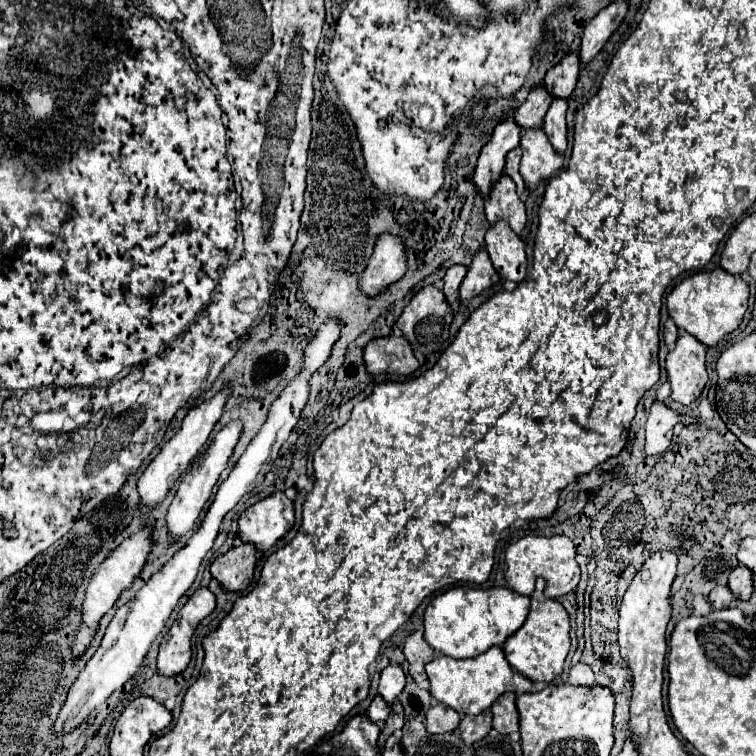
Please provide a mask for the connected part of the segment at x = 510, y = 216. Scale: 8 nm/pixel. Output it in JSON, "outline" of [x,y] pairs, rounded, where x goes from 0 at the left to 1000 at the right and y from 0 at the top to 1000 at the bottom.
{"outline":[[[664,230],[664,235],[651,246],[651,257],[640,267],[640,275],[648,296],[669,291],[683,310],[696,299],[696,272],[683,257],[683,243],[669,230]]]}

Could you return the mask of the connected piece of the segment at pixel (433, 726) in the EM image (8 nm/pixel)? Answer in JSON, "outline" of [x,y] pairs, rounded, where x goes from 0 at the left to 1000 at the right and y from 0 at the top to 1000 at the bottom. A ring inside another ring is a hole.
{"outline":[[[574,931],[563,944],[563,966],[569,971],[587,971],[603,966],[608,958],[608,947],[593,937],[590,931]]]}

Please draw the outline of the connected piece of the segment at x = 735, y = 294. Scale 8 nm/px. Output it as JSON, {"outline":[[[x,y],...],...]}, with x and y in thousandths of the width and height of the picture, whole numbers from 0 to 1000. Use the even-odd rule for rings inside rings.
{"outline":[[[955,354],[942,360],[921,360],[892,378],[884,389],[881,405],[897,437],[921,444],[934,458],[947,458],[981,429],[989,410],[989,376],[979,365],[968,365]]]}

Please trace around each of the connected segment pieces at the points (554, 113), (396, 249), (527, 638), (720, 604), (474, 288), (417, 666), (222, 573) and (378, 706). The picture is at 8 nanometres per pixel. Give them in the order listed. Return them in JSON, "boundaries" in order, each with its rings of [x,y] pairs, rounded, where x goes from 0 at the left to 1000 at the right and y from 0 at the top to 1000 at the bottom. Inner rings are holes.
{"boundaries":[[[[733,132],[730,140],[725,143],[725,148],[720,153],[720,164],[717,164],[717,172],[722,175],[728,190],[735,196],[738,204],[746,204],[749,193],[751,193],[746,151],[749,151],[749,135],[746,132]]],[[[508,310],[497,320],[495,336],[487,344],[487,352],[479,362],[476,381],[487,392],[497,392],[503,384],[532,368],[537,360],[537,339],[534,323],[526,312]]],[[[714,765],[704,786],[704,799],[696,823],[688,833],[683,833],[683,839],[677,839],[667,849],[667,865],[675,881],[706,902],[730,902],[733,897],[738,897],[743,892],[746,870],[754,860],[754,815],[738,794],[720,788],[720,775],[722,772]]],[[[947,775],[942,783],[939,783],[939,799],[947,804],[947,807],[955,807],[955,804],[963,804],[971,794],[968,783],[963,775]]],[[[635,331],[619,354],[616,368],[611,370],[608,397],[622,397],[622,394],[632,392],[635,386],[651,381],[656,373],[661,373],[661,368],[659,368],[651,347],[643,336],[643,331]]],[[[558,833],[542,839],[534,849],[534,865],[542,876],[542,894],[550,899],[550,902],[558,902],[558,899],[566,899],[563,889],[561,889],[561,881],[569,876],[569,860],[566,860],[566,849],[561,847],[558,841]]],[[[320,720],[288,735],[278,749],[278,757],[299,780],[317,783],[331,775],[339,743],[339,725],[333,720]]],[[[497,921],[487,937],[487,950],[495,952],[500,960],[505,960],[516,942],[519,942],[519,934],[513,929],[508,929],[505,921]]]]}

